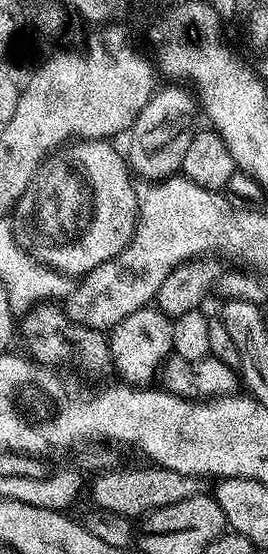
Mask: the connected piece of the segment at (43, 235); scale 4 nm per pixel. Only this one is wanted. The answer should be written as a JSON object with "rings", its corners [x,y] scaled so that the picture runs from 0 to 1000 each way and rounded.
{"rings":[[[299,251],[250,265],[228,267],[190,278],[179,289],[153,298],[149,310],[134,314],[104,343],[75,354],[67,386],[75,384],[75,406],[90,412],[93,430],[86,428],[86,433],[97,437],[101,448],[168,478],[190,478],[198,486],[231,496],[250,496],[250,493],[328,495],[343,486],[366,482],[369,477],[396,475],[418,464],[440,462],[493,437],[493,424],[507,417],[507,338],[500,319],[485,310],[478,291],[455,282],[451,271],[444,276],[418,262],[429,260],[403,251]]]}

